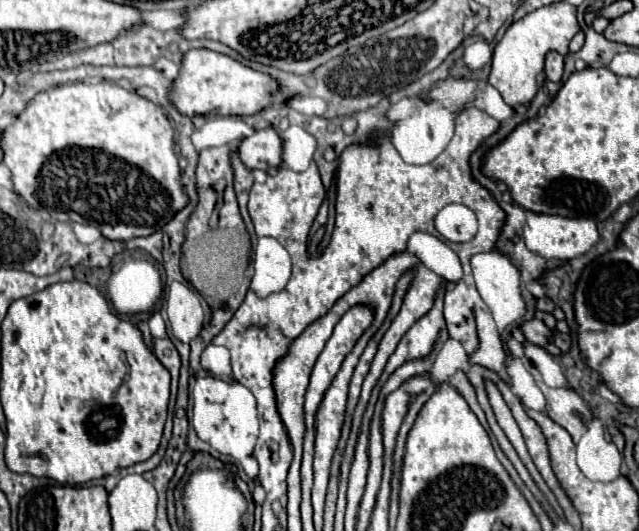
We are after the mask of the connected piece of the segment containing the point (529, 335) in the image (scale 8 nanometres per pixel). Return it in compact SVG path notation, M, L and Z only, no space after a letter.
M533 318L531 322L525 322L525 324L521 326L521 330L523 330L527 342L531 342L531 344L535 344L535 346L541 346L541 348L543 348L547 342L553 342L551 330L549 330L539 318Z

